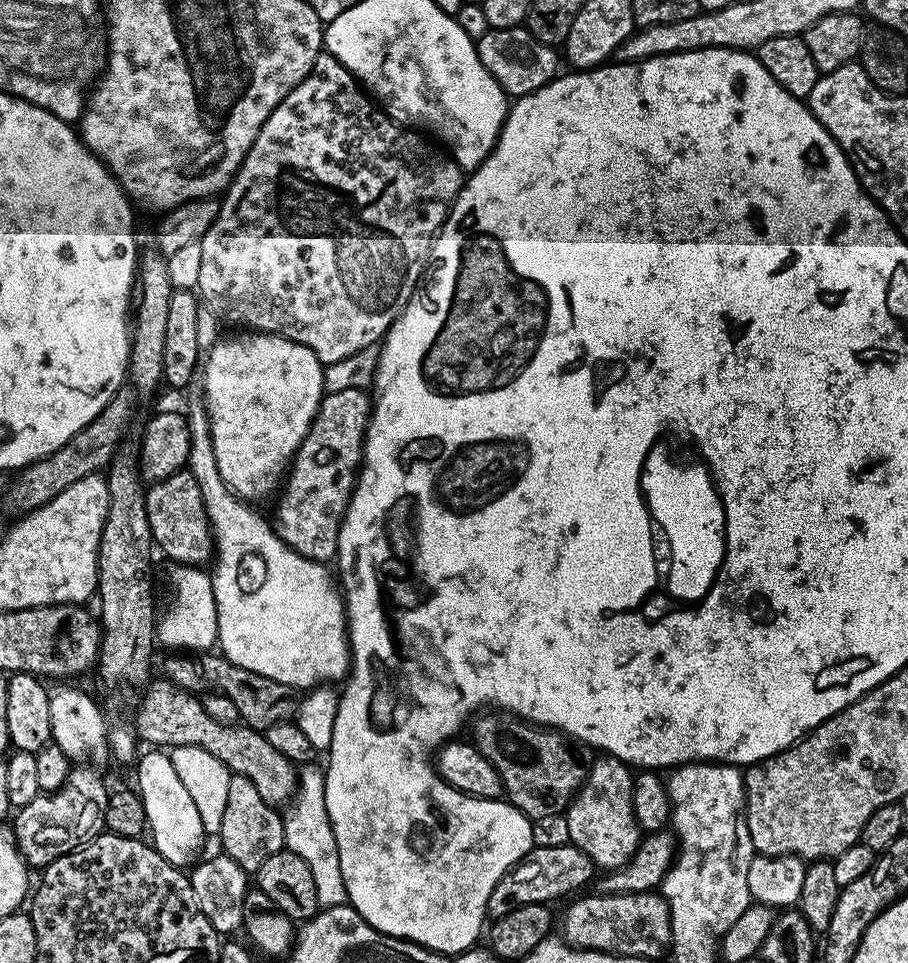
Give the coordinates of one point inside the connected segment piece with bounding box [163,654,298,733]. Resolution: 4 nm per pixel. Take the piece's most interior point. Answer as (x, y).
(262, 703)

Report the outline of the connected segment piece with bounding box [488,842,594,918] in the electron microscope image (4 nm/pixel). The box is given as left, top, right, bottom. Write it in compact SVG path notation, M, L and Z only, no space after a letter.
M571 842L556 844L553 848L537 847L530 858L516 865L494 886L488 899L488 916L499 918L510 914L523 904L548 904L567 892L579 893L583 884L592 880L594 865L582 849Z

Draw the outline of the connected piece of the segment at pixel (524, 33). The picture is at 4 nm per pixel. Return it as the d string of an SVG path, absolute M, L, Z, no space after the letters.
M527 27L489 28L486 35L475 41L476 53L482 66L504 87L509 97L519 98L546 86L558 75L556 69L557 49L550 44L538 42Z

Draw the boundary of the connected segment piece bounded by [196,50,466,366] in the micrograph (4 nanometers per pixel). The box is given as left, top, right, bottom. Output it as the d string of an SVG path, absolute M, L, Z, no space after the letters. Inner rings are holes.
M327 50L321 51L310 74L306 74L306 78L302 78L302 82L294 86L286 98L282 98L270 118L266 118L262 130L258 130L252 148L223 193L215 222L199 240L202 246L202 271L198 273L196 288L210 305L217 320L225 325L241 324L239 327L244 330L285 336L287 340L314 350L316 357L325 366L342 362L342 358L350 358L350 354L383 341L388 327L399 318L400 312L410 302L416 285L420 283L430 263L433 239L448 219L452 201L460 193L466 179L465 169L459 168L447 151L441 150L419 131L405 128L391 120L383 107L375 108L371 102L369 93L350 74L350 70L346 70L346 66L342 66L342 62L338 62L338 58L334 58Z

